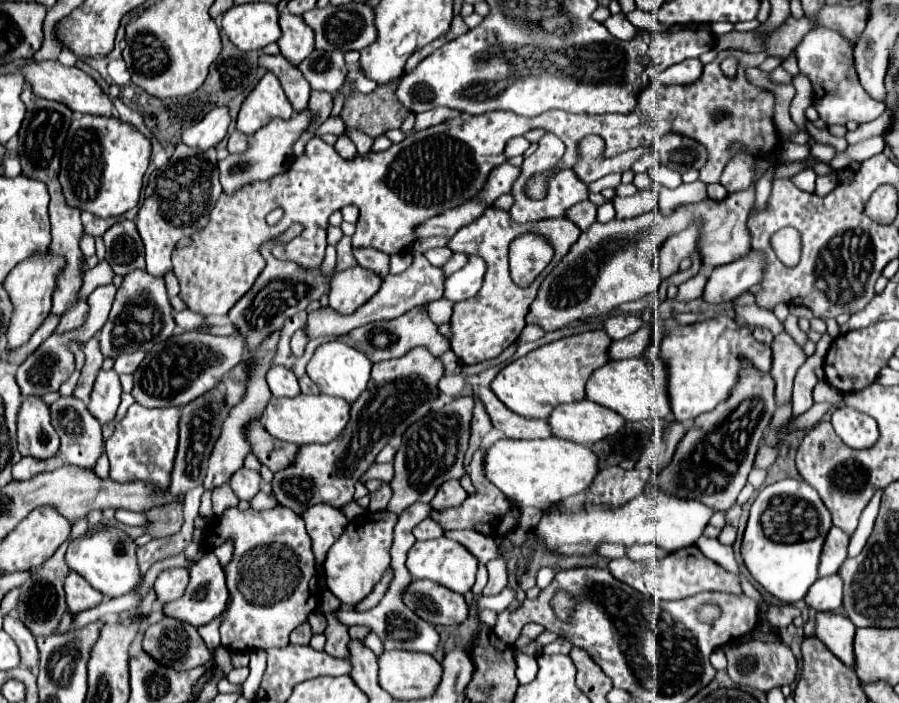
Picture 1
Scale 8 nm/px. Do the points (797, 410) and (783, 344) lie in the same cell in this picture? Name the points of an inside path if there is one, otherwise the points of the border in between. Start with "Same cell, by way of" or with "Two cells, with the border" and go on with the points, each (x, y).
Two cells, with the border (792, 403), (793, 381), (796, 377), (796, 372), (798, 371), (798, 368), (802, 367), (802, 364), (805, 364), (809, 360)

